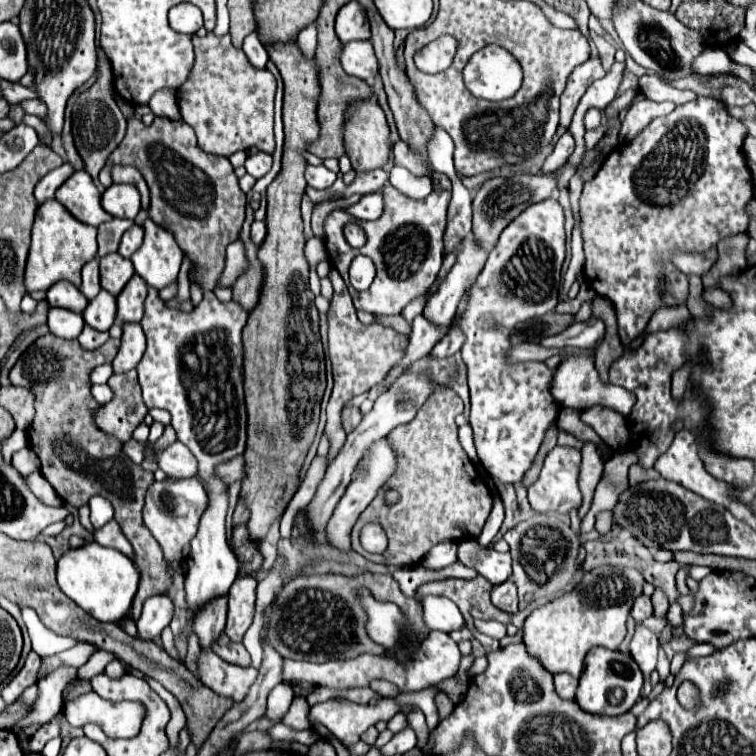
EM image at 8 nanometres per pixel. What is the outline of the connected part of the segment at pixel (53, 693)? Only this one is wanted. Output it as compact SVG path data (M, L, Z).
M74 666L56 668L54 672L50 672L50 676L38 680L40 696L34 702L36 718L26 716L26 720L22 720L22 724L18 724L18 728L14 728L14 732L20 732L22 728L30 726L30 724L44 724L44 722L52 720L62 708L60 692L70 684L70 680L76 680L76 668Z

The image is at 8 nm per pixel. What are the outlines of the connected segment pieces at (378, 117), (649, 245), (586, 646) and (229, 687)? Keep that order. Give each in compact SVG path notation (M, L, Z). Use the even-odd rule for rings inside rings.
M376 98L354 102L348 108L348 118L346 118L346 154L352 160L352 168L356 172L370 172L376 168L382 168L388 158L390 158L390 128L386 122L386 116L382 108L378 106Z
M700 96L694 102L688 102L684 106L678 106L672 114L656 118L648 124L648 128L644 132L640 132L630 144L622 144L618 148L614 148L610 152L610 156L604 160L602 168L598 170L598 174L584 184L582 196L580 196L580 214L582 214L582 238L584 238L584 254L586 254L586 264L584 264L584 278L586 284L600 296L606 296L612 300L616 316L618 316L618 336L622 340L624 346L630 346L630 342L644 332L644 328L648 326L652 314L658 308L664 306L680 306L688 300L688 276L682 274L674 262L672 256L674 252L708 252L710 248L714 248L720 240L736 236L740 232L748 230L750 224L750 212L748 212L748 204L754 198L754 186L752 186L752 174L750 168L746 166L746 158L742 154L742 140L746 136L746 128L742 126L742 122L734 120L728 112L726 106L714 98L706 98Z
M602 566L586 572L576 590L536 608L524 622L522 642L530 656L534 656L550 674L568 672L580 678L584 656L594 646L616 650L626 636L626 618L632 602L642 592L644 578L634 568Z
M212 650L202 652L198 666L200 666L202 682L208 688L212 688L216 694L232 698L234 702L242 702L246 698L250 686L258 678L256 668L252 668L252 666L242 668L242 666L224 662Z

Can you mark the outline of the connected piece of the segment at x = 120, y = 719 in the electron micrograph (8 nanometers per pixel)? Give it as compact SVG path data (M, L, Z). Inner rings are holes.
M88 692L64 706L64 716L72 726L98 722L110 738L132 738L140 732L142 706L132 701L106 702L96 692Z

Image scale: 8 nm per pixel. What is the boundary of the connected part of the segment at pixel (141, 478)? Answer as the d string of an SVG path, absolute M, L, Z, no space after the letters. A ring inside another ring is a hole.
M54 334L40 336L16 362L10 370L10 380L16 386L34 388L36 394L36 416L30 424L30 448L38 454L42 462L42 474L52 484L56 494L72 504L82 506L92 496L102 494L114 504L114 518L122 524L122 532L134 548L134 564L140 570L140 588L132 604L132 616L138 620L142 604L150 596L168 594L172 586L170 564L164 558L164 552L156 538L142 524L142 508L148 486L154 482L154 474L142 470L142 466L132 464L122 456L122 442L116 442L112 436L106 436L96 428L92 420L92 410L98 406L90 394L90 382L86 376L92 368L100 364L110 364L120 348L120 340L110 338L104 346L96 350L84 350L78 340L62 340Z

